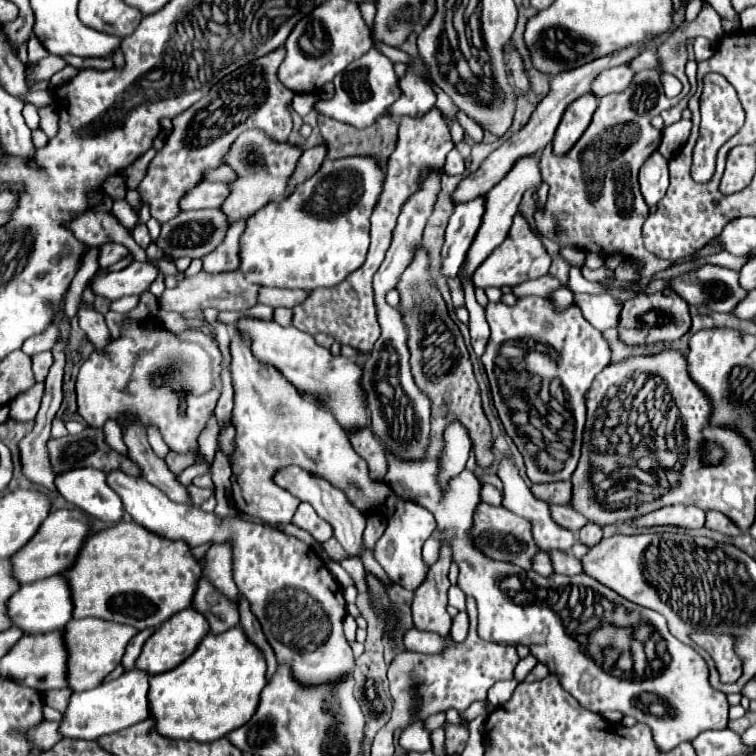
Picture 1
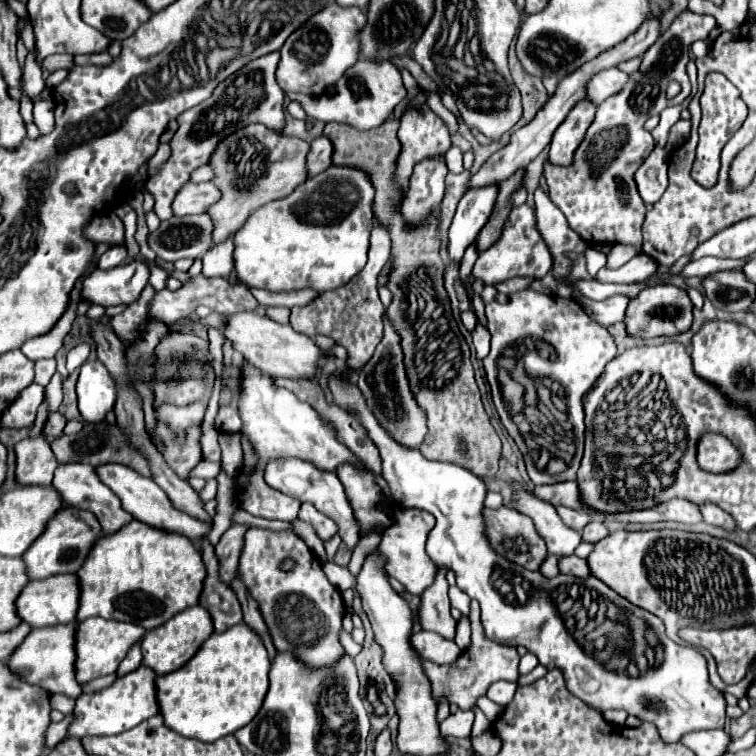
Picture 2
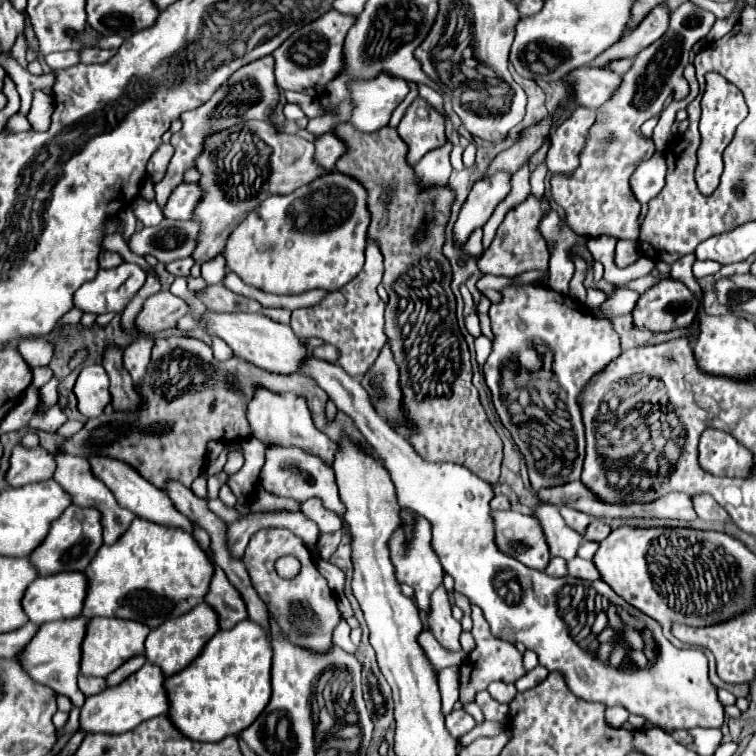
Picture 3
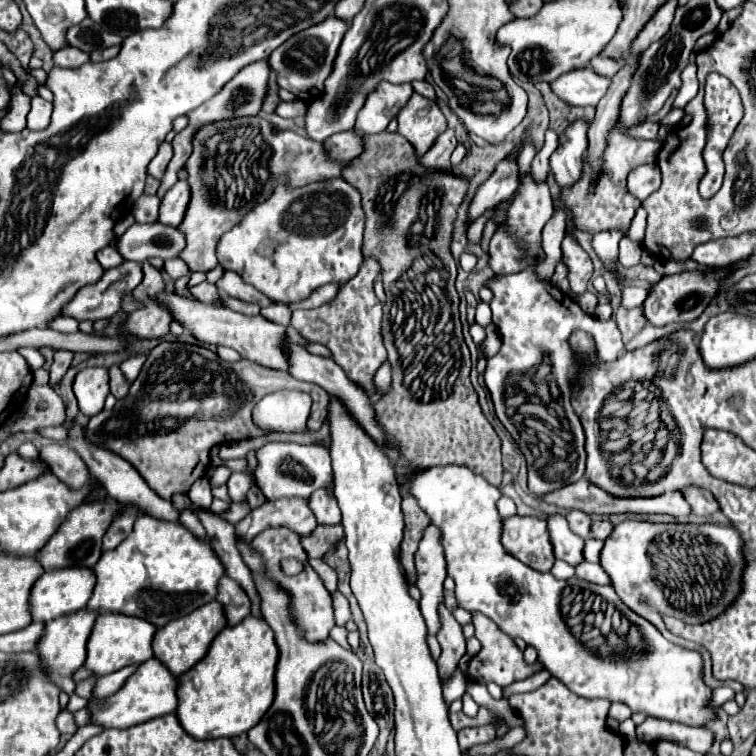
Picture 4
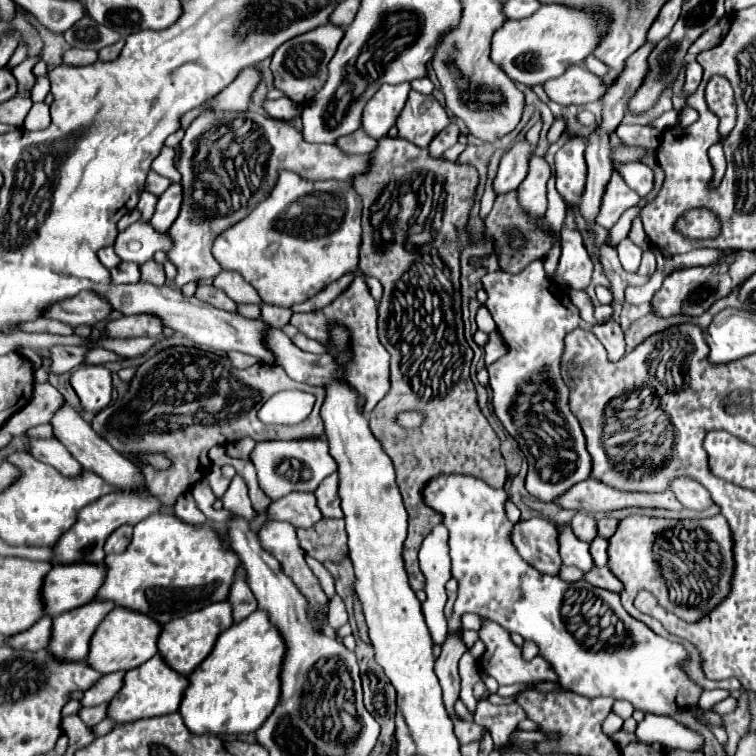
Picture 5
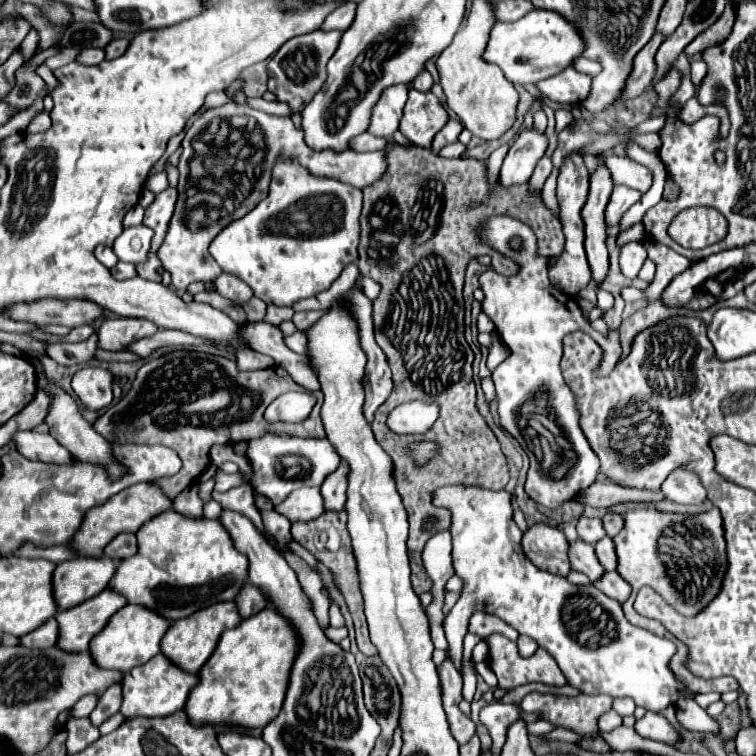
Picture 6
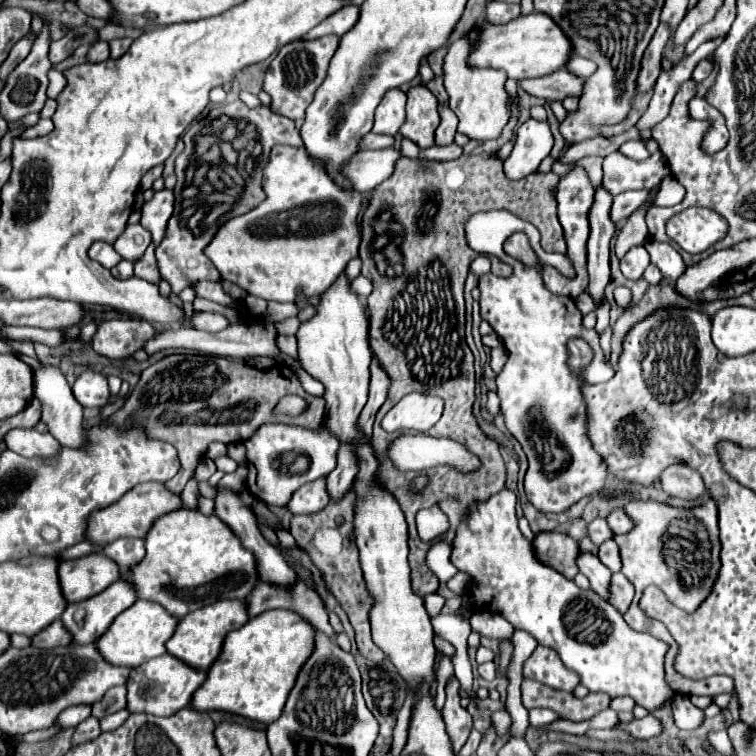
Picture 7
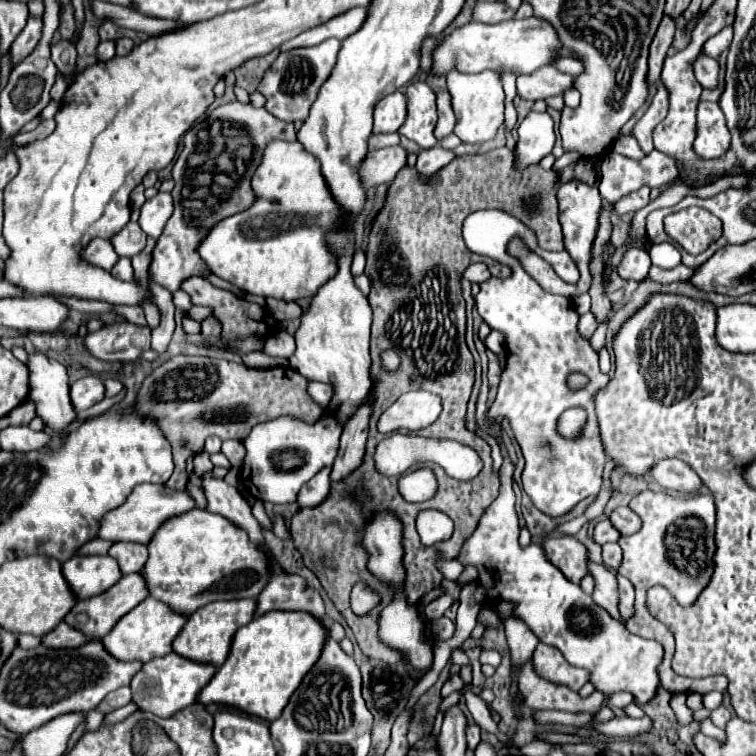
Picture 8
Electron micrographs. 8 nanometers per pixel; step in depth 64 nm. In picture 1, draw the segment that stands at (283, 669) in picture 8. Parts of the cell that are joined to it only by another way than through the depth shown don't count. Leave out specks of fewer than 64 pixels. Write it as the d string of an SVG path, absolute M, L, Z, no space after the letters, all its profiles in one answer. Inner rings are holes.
M234 626L224 634L208 634L200 642L196 652L180 666L166 674L156 674L150 678L150 712L156 718L158 732L164 736L172 736L174 740L212 742L244 726L254 716L260 702L260 692L266 684L266 660L262 650L248 640L240 626Z

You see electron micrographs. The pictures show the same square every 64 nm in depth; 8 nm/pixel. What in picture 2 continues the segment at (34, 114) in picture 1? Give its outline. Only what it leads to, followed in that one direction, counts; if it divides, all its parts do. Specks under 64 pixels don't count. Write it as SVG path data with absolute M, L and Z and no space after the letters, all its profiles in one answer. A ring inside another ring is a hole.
M20 78L20 90L22 90L22 100L20 100L20 114L22 114L23 120L26 120L26 123L33 122L33 103L30 98L28 98L28 94L24 92L24 82L22 82L22 78Z

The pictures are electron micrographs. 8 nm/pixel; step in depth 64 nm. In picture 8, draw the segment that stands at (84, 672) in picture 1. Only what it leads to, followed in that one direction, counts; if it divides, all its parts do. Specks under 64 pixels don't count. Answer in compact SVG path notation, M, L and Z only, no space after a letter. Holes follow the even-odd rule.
M148 596L144 604L138 604L132 612L122 616L118 624L110 630L108 636L102 638L102 644L112 652L112 656L120 660L152 660L156 656L166 656L172 652L172 640L178 636L178 632L184 628L188 616L174 612L170 606L162 604L160 600Z

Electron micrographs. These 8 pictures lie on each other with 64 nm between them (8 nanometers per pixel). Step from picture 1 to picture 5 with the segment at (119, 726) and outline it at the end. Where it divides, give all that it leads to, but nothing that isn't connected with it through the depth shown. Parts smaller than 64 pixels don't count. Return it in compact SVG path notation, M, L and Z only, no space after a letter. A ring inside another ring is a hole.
M156 654L146 664L126 672L126 684L112 698L108 716L114 718L118 724L122 724L122 722L132 722L132 720L140 720L140 718L172 714L172 712L176 712L180 708L186 686L188 686L188 678L178 674L176 670L172 670L164 662L164 658L160 654Z

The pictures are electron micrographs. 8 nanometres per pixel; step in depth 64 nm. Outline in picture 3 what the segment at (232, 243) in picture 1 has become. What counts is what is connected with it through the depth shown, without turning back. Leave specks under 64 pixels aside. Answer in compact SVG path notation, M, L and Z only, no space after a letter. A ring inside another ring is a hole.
M216 256L216 260L210 260L208 264L202 266L202 278L208 282L208 284L218 284L222 282L226 276L226 260L220 256Z

